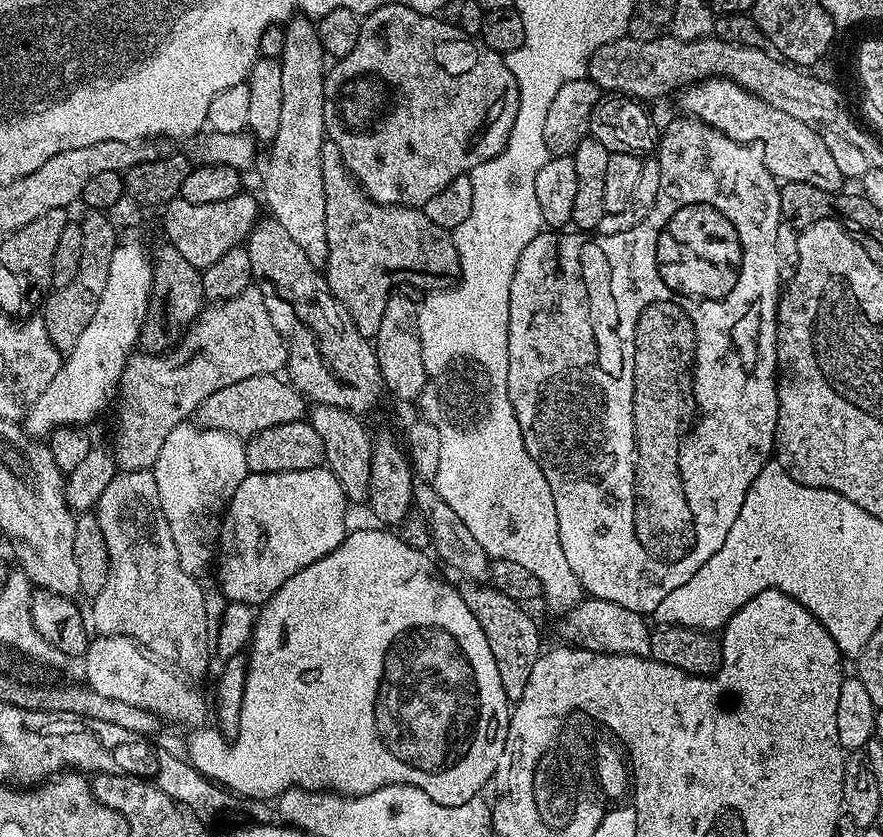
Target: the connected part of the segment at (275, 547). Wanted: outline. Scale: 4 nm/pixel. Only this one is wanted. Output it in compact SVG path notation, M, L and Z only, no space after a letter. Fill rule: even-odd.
M327 466L274 474L249 472L246 478L242 478L238 490L234 490L234 498L228 504L220 526L218 567L215 572L220 579L218 588L223 592L224 599L233 605L263 606L290 577L298 574L298 570L318 562L318 558L330 554L344 541L344 515L348 508L350 504L342 486Z

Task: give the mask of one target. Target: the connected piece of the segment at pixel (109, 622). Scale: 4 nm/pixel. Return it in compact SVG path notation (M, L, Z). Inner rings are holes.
M151 470L117 471L110 486L102 490L94 515L106 538L110 570L102 594L91 601L91 627L102 636L129 636L153 657L171 662L185 677L206 675L210 650L206 646L205 589L178 562L154 474Z

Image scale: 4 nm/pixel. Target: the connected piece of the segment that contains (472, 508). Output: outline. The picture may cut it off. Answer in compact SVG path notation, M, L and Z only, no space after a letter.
M525 40L522 42L522 46L518 46L518 50L509 52L506 56L509 65L516 66L517 64L520 67L516 77L520 101L518 102L518 114L514 118L514 126L510 130L510 138L506 142L504 149L497 156L482 162L478 166L474 166L474 170L468 173L470 186L474 186L474 206L470 210L470 218L466 218L466 222L462 222L462 226L454 229L454 239L458 250L458 258L460 259L460 275L451 286L429 291L425 295L428 297L421 302L420 309L418 304L414 312L416 325L418 326L418 338L422 346L422 362L426 362L426 374L428 375L428 381L420 395L418 407L424 411L421 412L423 419L433 424L434 428L438 430L439 438L441 438L438 470L434 479L437 494L441 496L443 502L446 502L458 514L458 518L466 524L470 533L474 534L478 540L478 545L481 546L488 557L492 560L518 562L518 566L526 566L526 570L530 570L530 574L534 574L540 580L540 585L544 591L543 599L545 601L548 600L549 606L560 608L559 610L567 610L580 603L582 589L574 570L570 570L570 562L566 562L566 554L562 554L562 542L558 538L558 514L554 510L554 494L550 494L550 482L546 482L546 474L542 474L538 462L534 462L534 458L530 458L530 454L526 450L524 439L522 438L522 430L518 426L518 418L514 414L514 406L510 402L510 394L508 393L510 282L514 278L514 270L516 269L518 258L522 258L522 250L526 250L526 246L530 246L530 242L534 242L534 238L539 236L545 227L542 210L538 210L538 198L534 198L534 178L538 178L538 170L542 170L542 166L546 166L546 162L549 159L546 134L544 133L546 130L546 113L554 103L554 97L558 95L557 88L544 88L544 80L528 80L528 75L530 74L544 76L546 73L540 72L540 68L556 68L556 60L552 60L552 64L548 64L548 56L544 56L544 60L536 60L536 56L532 56L532 61L528 62L528 56L524 56L524 48L528 48Z

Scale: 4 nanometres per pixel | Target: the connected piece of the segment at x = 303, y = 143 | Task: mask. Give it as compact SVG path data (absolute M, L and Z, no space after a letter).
M293 18L283 25L284 37L286 42L282 45L282 54L279 56L279 62L282 66L282 110L278 114L278 134L270 141L272 148L268 152L268 161L264 164L264 200L268 203L271 219L277 220L281 226L286 229L286 234L290 234L290 238L294 238L294 242L298 242L298 246L302 246L302 250L306 254L306 258L310 258L310 262L317 266L324 266L328 263L328 247L326 246L326 188L322 182L322 146L326 139L324 130L324 77L326 75L326 55L322 42L319 41L319 30L317 25L308 18Z

